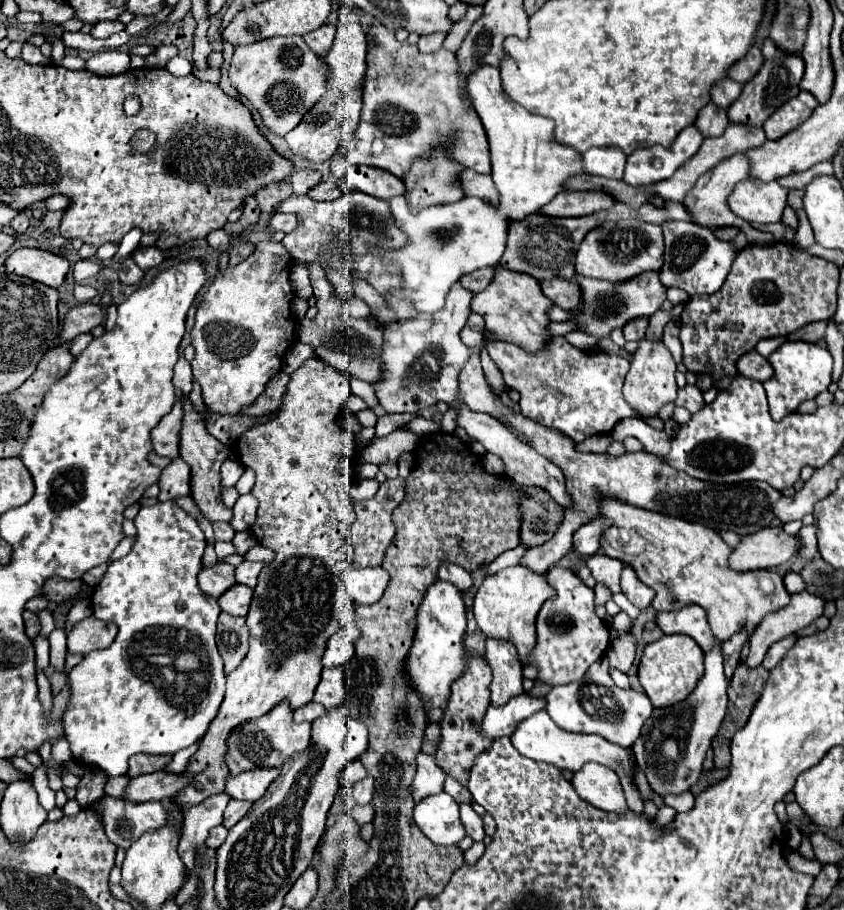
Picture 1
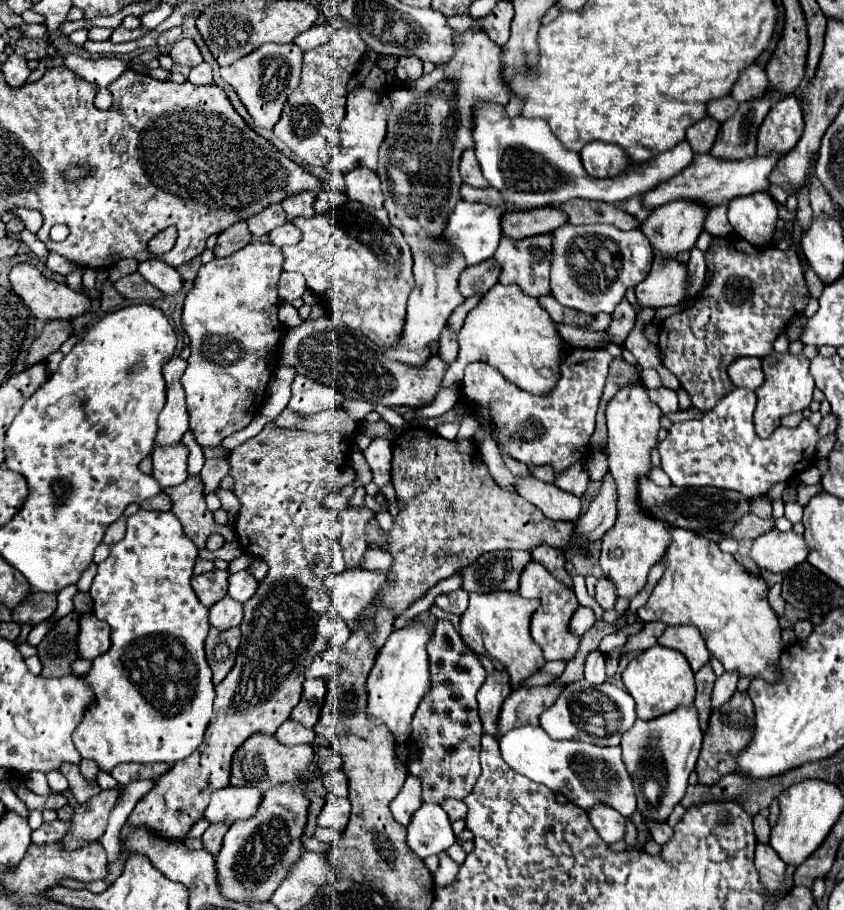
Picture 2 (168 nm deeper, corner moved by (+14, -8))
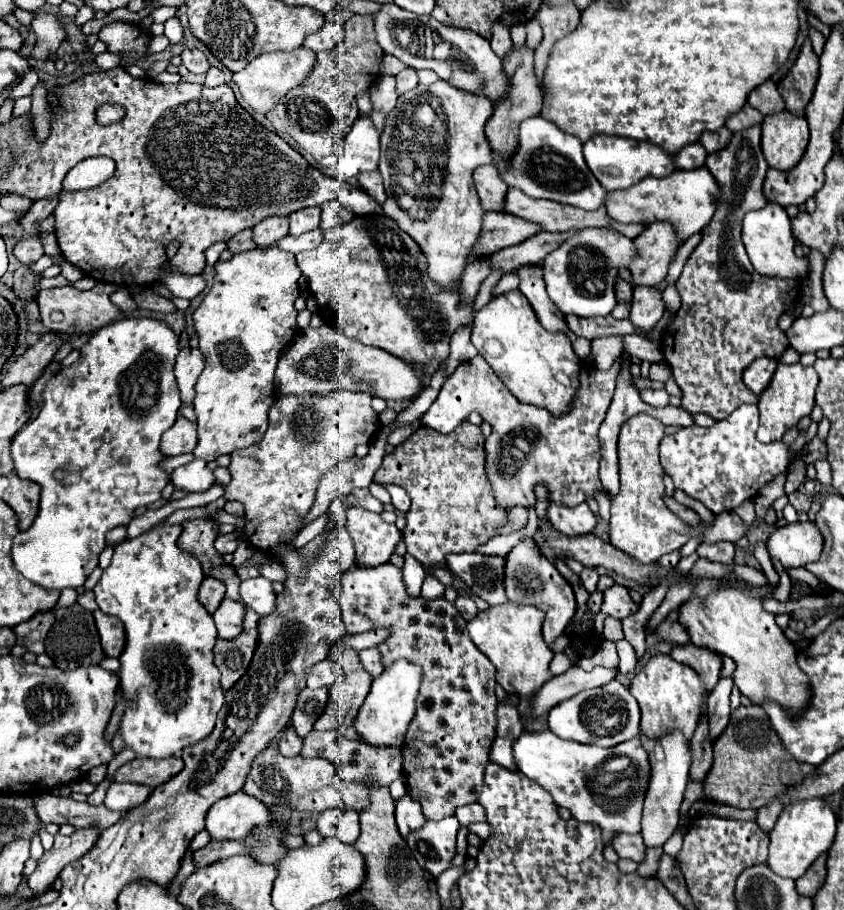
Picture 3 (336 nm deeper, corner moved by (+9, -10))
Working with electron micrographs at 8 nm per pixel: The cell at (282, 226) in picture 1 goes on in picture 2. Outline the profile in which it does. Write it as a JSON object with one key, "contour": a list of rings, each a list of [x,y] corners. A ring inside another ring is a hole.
{"contour":[[[286,222],[286,226],[278,226],[268,234],[268,242],[274,246],[286,246],[286,244],[296,244],[300,240],[300,230]]]}

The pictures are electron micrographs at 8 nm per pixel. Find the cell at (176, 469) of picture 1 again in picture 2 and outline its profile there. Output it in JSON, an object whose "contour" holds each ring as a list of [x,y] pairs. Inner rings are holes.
{"contour":[[[174,444],[174,446],[152,450],[152,460],[154,460],[152,476],[156,478],[162,490],[168,486],[182,484],[188,478],[186,458],[188,458],[188,450],[184,444]]]}

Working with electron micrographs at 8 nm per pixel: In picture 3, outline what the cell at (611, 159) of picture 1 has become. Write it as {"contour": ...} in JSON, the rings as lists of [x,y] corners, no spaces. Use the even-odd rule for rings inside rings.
{"contour":[[[593,136],[593,140],[583,144],[583,154],[589,170],[607,192],[629,188],[647,176],[661,178],[675,172],[673,156],[669,156],[669,152],[661,152],[661,148],[655,144],[641,144],[637,140],[625,140],[617,136]]]}

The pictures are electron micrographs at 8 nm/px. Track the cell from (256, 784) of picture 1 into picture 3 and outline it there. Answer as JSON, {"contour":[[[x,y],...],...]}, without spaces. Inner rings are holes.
{"contour":[[[237,792],[237,794],[221,798],[207,812],[207,832],[209,832],[209,836],[213,840],[243,840],[255,828],[269,826],[269,824],[271,824],[269,808],[265,804],[261,804],[257,798],[253,798],[253,796],[245,794],[245,792]]]}

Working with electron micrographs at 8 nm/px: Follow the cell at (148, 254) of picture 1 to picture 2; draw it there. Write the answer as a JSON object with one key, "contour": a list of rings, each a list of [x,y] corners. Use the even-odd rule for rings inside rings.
{"contour":[[[146,260],[138,264],[138,272],[144,280],[148,280],[152,286],[162,290],[164,294],[176,294],[182,288],[180,274],[168,266],[162,260]]]}

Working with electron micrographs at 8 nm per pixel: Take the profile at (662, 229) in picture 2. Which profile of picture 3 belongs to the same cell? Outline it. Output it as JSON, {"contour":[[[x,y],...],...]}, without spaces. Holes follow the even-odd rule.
{"contour":[[[655,222],[633,240],[637,258],[629,264],[633,286],[655,286],[659,284],[677,252],[675,230],[667,222]]]}

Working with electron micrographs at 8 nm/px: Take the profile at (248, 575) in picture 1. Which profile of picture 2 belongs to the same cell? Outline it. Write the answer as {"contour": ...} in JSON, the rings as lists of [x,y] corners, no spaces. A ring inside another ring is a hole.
{"contour":[[[248,570],[230,574],[230,590],[228,590],[230,598],[238,602],[246,602],[256,592],[256,588],[258,588],[258,582]]]}

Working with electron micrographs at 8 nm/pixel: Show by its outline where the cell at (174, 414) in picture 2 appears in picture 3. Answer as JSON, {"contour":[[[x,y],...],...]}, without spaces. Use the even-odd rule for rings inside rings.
{"contour":[[[181,348],[179,356],[177,356],[177,364],[175,364],[175,376],[177,376],[177,384],[181,390],[181,400],[183,402],[193,402],[195,396],[195,382],[201,374],[205,366],[205,358],[201,354],[199,348]]]}

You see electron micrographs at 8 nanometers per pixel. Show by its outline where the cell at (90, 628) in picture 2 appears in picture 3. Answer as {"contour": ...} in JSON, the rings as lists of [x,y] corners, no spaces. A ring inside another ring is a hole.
{"contour":[[[95,610],[93,616],[95,616],[99,636],[101,636],[103,650],[107,652],[107,656],[119,658],[125,648],[125,630],[121,626],[121,620],[117,620],[115,616],[107,616],[101,610]]]}

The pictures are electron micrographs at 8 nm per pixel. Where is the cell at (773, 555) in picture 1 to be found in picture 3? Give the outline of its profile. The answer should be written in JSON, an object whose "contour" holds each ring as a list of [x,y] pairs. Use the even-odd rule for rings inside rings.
{"contour":[[[795,522],[771,534],[767,550],[773,558],[781,560],[785,568],[799,568],[819,560],[823,536],[815,522]]]}

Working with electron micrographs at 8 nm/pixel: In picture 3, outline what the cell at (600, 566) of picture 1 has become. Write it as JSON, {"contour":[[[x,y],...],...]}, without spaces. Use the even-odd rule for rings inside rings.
{"contour":[[[615,584],[615,586],[607,588],[605,594],[603,594],[603,606],[601,606],[601,612],[595,617],[594,627],[601,634],[603,632],[603,620],[607,616],[623,620],[623,618],[635,614],[637,610],[639,610],[639,606],[631,600],[627,588],[621,586],[621,584]]]}

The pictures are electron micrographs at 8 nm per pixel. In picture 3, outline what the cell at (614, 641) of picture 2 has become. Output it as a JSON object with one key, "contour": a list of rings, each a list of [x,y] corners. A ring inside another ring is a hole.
{"contour":[[[627,640],[617,642],[617,652],[619,652],[619,674],[621,676],[629,676],[635,672],[637,660],[635,660],[635,652],[631,648],[631,644]]]}

